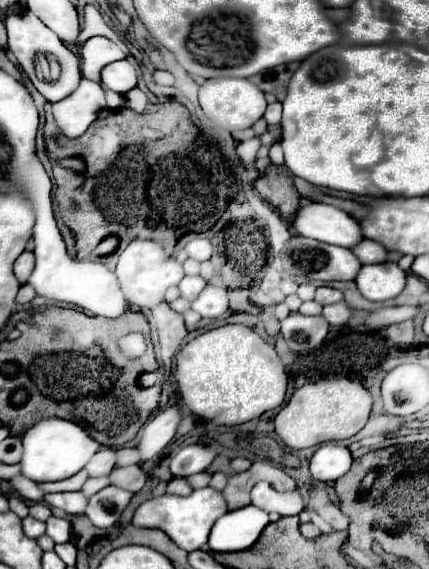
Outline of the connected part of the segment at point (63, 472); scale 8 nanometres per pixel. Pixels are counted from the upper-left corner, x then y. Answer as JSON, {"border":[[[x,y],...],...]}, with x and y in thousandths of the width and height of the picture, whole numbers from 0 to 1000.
{"border":[[[91,736],[82,740],[54,764],[49,764],[54,800],[49,800],[49,831],[68,838],[72,845],[100,849],[100,845],[142,845],[198,821],[198,814],[235,789],[226,775],[217,775],[184,747],[156,740],[156,736]]]}

